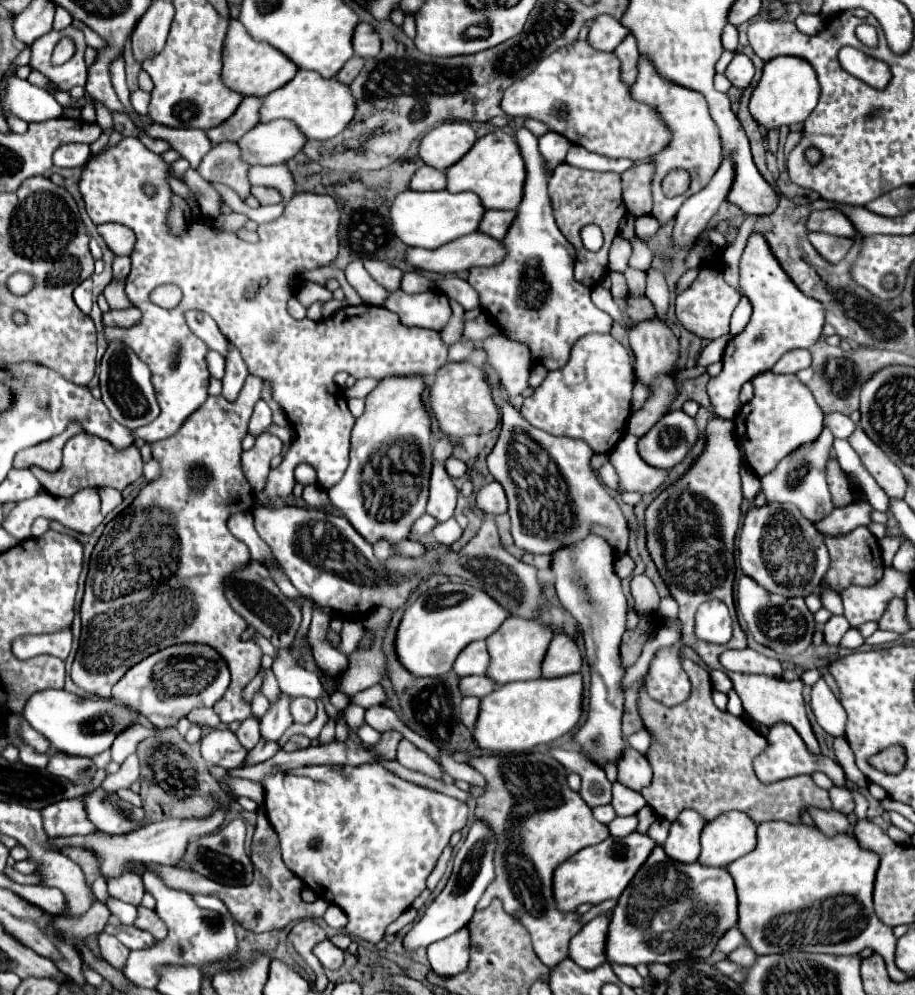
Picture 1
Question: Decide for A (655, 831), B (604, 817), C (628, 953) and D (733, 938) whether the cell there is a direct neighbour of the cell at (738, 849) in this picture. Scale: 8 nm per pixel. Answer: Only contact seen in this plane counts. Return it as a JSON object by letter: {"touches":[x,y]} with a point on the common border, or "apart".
{"A":"apart","B":"apart","C":{"touches":[710,865]},"D":"apart"}

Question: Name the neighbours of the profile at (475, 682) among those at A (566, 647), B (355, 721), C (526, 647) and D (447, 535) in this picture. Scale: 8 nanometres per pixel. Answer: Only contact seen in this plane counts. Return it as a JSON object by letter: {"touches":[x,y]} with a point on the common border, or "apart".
{"A":"apart","B":"apart","C":{"touches":[491,678]},"D":"apart"}

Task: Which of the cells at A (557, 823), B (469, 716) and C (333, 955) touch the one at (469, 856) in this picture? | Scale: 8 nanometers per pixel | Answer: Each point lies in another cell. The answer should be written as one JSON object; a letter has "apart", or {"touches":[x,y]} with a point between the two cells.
{"A":{"touches":[493,857]},"B":"apart","C":"apart"}

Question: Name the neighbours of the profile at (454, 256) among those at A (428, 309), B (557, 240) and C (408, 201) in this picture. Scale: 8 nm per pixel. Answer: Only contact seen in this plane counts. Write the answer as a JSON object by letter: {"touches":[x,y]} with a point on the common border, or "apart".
{"A":"apart","B":{"touches":[494,264]},"C":{"touches":[444,244]}}

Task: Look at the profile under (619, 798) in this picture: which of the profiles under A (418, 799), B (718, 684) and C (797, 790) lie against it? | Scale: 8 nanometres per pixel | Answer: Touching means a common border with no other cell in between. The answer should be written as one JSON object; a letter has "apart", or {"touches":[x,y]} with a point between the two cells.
{"A":"apart","B":"apart","C":{"touches":[643,797]}}

